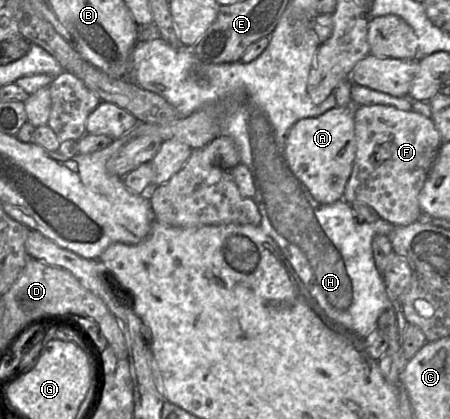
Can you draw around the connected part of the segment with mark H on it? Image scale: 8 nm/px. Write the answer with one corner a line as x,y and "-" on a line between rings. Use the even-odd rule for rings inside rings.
307,18
296,21
294,38
283,37
276,40
270,36
267,48
250,63
205,63
197,58
193,47
181,44
178,48
173,48
159,36
136,43
132,53
131,82
163,97
177,109
181,117
188,117
202,106
221,99
239,100
240,106
226,117
220,135
230,136
234,140
240,152
241,163
249,168
253,176
255,195
252,199
261,214
260,227
279,245
324,313
366,338
377,327
380,315
391,301
375,263
372,240
376,235
388,236
395,226
382,219
374,223
360,221
344,199
332,204
317,202
294,174
286,156
287,135
297,121
320,116
337,106
335,93
319,105
315,105
307,93
307,81
319,45
311,20

